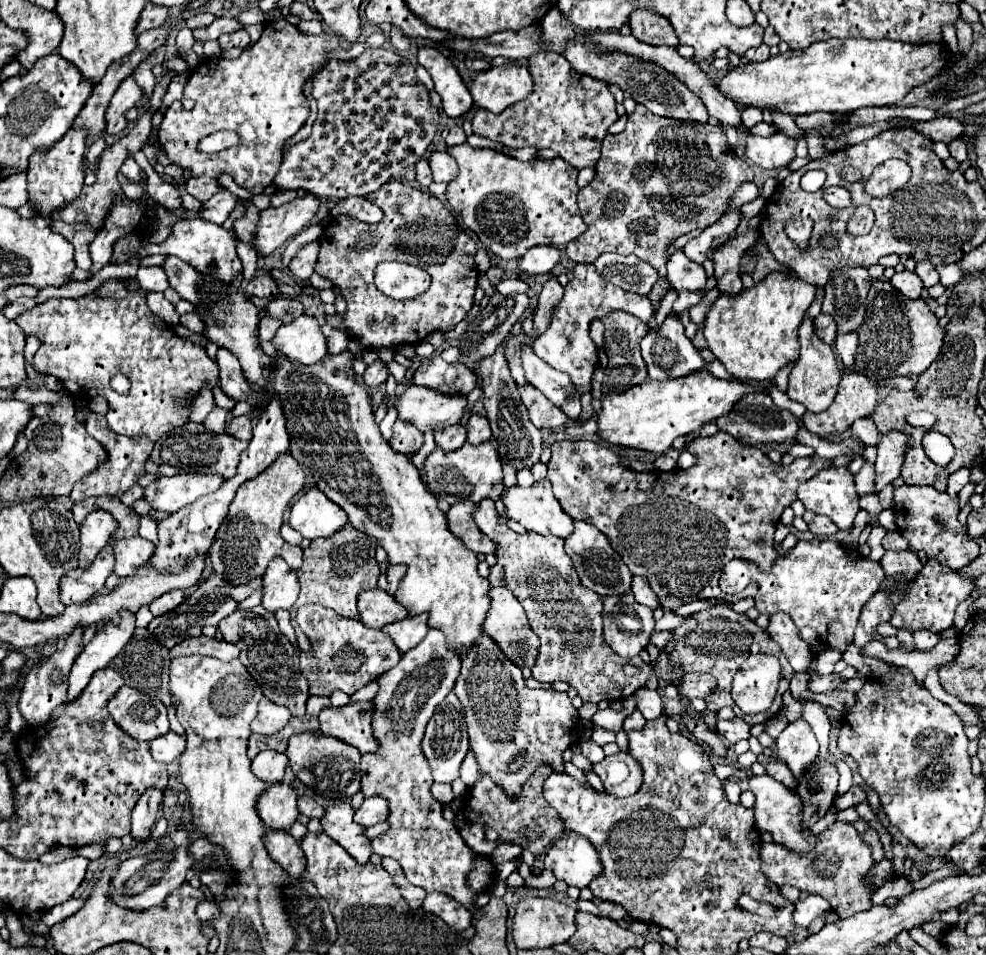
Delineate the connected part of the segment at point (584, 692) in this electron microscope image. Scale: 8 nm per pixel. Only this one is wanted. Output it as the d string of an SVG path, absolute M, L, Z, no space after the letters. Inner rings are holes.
M493 501L479 503L479 509L473 517L475 517L477 527L497 543L495 557L497 557L497 563L503 565L503 569L505 569L505 585L521 601L521 605L527 611L531 629L541 639L537 661L531 667L533 677L537 681L541 681L541 683L567 681L571 687L577 689L577 693L583 701L593 701L593 703L599 703L603 699L607 699L607 701L627 699L629 695L633 695L637 689L641 689L647 683L647 679L653 673L653 667L649 663L643 663L641 657L623 659L615 651L611 651L611 647L603 641L603 635L601 635L601 631L603 631L603 623L601 623L603 603L601 603L601 597L597 597L597 593L591 593L591 589L581 585L581 581L575 573L575 567L571 565L571 559L563 551L563 539L561 537L543 537L543 535L531 533L531 531L525 533L525 535L519 535L519 533L511 531L507 525L499 525ZM627 663L639 665L641 673L637 677L627 677L623 673L623 665L627 665Z

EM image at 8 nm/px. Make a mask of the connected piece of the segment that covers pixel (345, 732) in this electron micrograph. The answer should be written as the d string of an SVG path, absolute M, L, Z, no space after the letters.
M373 699L347 703L345 707L327 707L317 717L321 725L319 729L325 735L347 741L361 753L375 753L379 741L375 741L375 735L371 733L373 711L375 711Z

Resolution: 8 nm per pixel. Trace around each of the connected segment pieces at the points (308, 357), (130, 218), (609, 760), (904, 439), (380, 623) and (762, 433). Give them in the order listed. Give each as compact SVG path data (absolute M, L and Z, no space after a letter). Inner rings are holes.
M301 315L293 323L281 325L273 343L279 355L303 365L313 365L327 355L327 337L323 335L317 317L311 315Z
M117 195L103 221L103 229L99 229L95 241L89 247L89 253L93 259L91 273L97 273L101 267L105 267L109 263L109 259L111 259L109 253L113 249L113 243L119 237L131 233L137 227L137 223L139 223L137 203L129 201L123 195Z
M619 751L611 757L605 757L601 763L593 765L593 771L601 777L603 787L607 793L615 797L629 797L633 795L643 781L643 773L639 763L631 763L631 755Z
M891 431L891 433L881 435L881 439L877 443L879 455L875 461L877 491L881 491L887 483L891 483L893 479L899 477L903 461L905 461L905 453L909 449L909 441L911 441L911 435L907 435L903 431Z
M375 587L371 591L363 591L359 595L359 619L373 629L383 629L389 623L401 621L405 619L407 607L401 605L399 601L395 601L395 595Z
M751 393L743 397L733 411L727 417L719 417L717 425L721 431L733 435L737 441L747 443L747 445L759 445L759 443L795 443L797 441L797 431L799 431L799 421L793 417L789 411L777 411L773 409L771 397L767 393Z

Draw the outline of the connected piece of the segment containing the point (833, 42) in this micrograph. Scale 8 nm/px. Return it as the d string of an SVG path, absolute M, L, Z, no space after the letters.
M827 39L803 51L787 51L763 63L747 63L727 71L717 89L743 103L779 111L791 117L815 111L849 113L859 107L889 107L899 103L911 87L917 87L947 67L939 45L909 45L901 41L865 39Z

